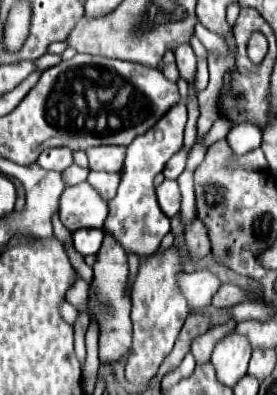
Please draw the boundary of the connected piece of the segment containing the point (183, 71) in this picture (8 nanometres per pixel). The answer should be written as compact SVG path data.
M181 44L177 46L175 50L175 62L179 66L179 74L185 78L185 80L191 80L195 76L195 66L197 66L197 58L193 54L193 48L191 44Z

